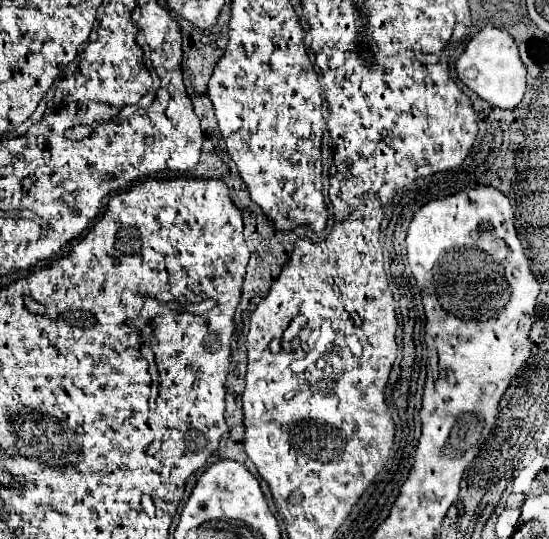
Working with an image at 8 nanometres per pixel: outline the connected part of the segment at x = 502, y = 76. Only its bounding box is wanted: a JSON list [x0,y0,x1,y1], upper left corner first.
[455,28,525,108]

